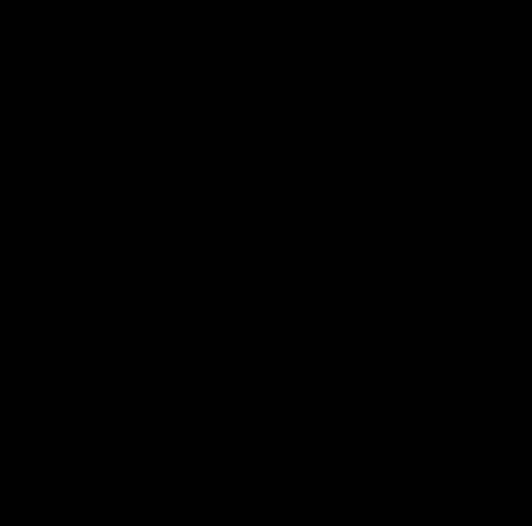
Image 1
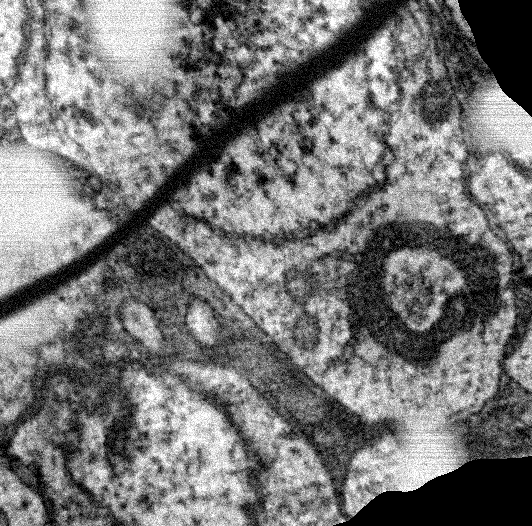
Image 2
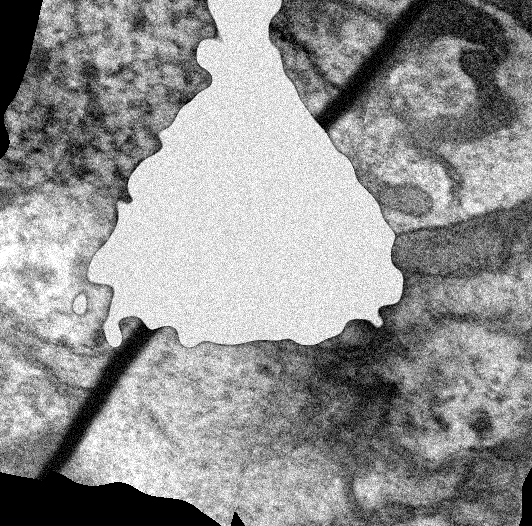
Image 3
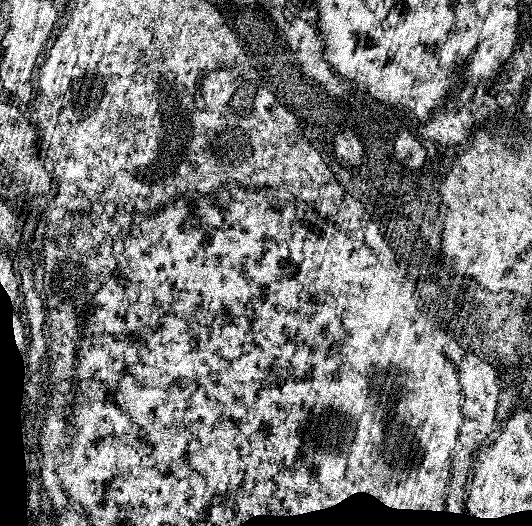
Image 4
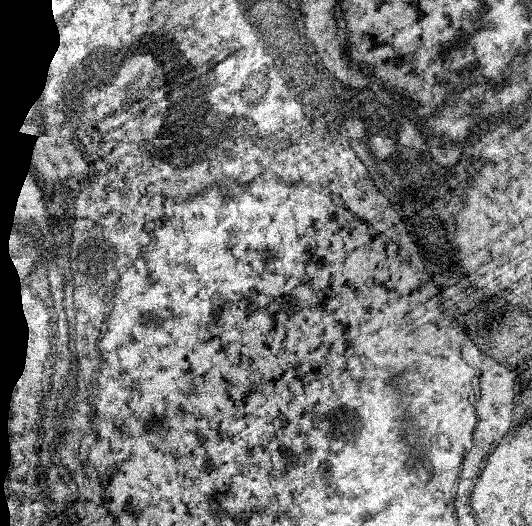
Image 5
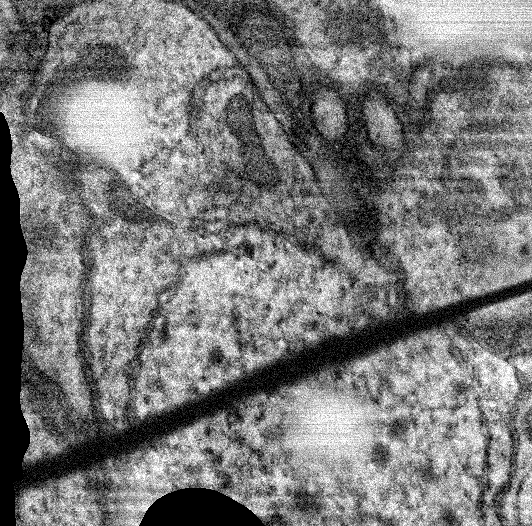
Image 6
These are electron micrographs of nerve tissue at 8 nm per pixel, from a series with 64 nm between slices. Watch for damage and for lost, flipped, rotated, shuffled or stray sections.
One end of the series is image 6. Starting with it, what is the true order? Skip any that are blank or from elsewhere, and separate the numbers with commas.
6, 3, 2, 5, 4

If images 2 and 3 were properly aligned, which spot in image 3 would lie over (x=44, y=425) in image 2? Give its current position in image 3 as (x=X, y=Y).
(x=363, y=472)

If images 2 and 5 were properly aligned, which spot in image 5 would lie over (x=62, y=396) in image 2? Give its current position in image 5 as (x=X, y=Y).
(x=505, y=87)

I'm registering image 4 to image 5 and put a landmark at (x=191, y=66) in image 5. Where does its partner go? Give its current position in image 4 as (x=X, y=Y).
(x=181, y=82)

